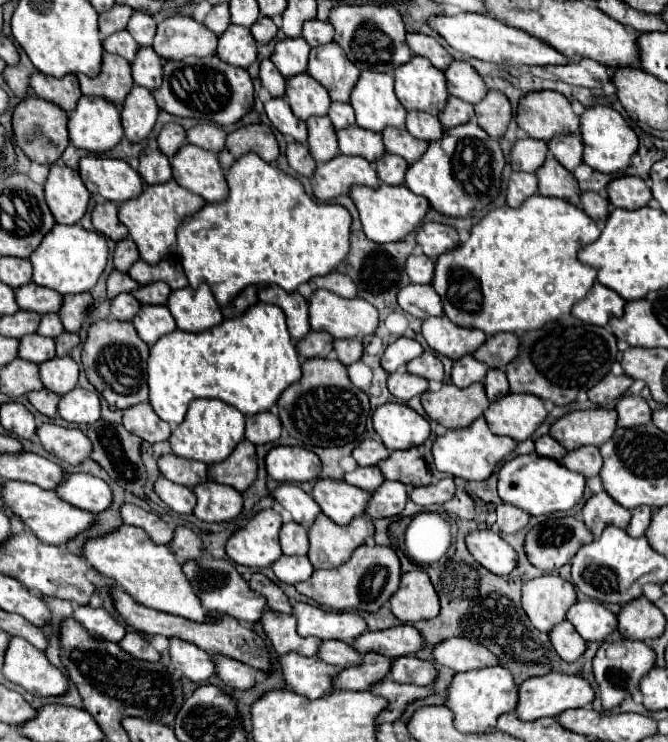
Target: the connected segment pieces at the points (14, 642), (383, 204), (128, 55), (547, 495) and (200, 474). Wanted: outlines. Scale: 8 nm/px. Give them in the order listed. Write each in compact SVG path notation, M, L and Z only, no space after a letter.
M11 635L3 657L3 675L9 681L25 687L29 693L49 697L63 695L67 691L65 675L51 665L45 653L33 647L29 641Z
M379 185L379 189L369 189L369 187L353 187L351 189L351 199L355 201L359 209L359 217L363 223L363 231L369 239L375 243L391 243L391 241L401 241L405 239L413 229L417 229L427 211L431 209L429 201L421 195L415 195L409 191L405 185Z
M117 31L117 35L111 35L111 37L105 37L103 39L103 49L107 53L115 53L115 55L121 55L125 57L129 63L137 57L137 51L139 51L139 45L137 41L131 37L129 31Z
M517 455L505 461L499 469L499 497L505 503L511 503L529 515L545 515L555 511L569 511L583 499L585 491L585 477L581 473L565 469L561 463L553 459L531 455Z
M173 453L159 459L159 469L161 469L163 477L167 477L169 481L191 487L191 489L195 485L207 481L207 465L205 463L181 459Z

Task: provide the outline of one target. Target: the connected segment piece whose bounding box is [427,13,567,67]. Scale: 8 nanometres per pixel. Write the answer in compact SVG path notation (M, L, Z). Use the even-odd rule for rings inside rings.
M457 13L457 15L433 15L427 19L427 25L437 31L455 51L461 51L465 55L499 63L499 65L557 65L565 63L567 59L549 43L535 39L533 35L509 27L491 15L481 15L481 13Z

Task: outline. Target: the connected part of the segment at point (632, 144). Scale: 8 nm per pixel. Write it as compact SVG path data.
M591 107L581 115L581 137L585 143L585 163L599 173L621 173L631 165L633 155L639 149L639 137L627 125L627 121L611 107Z

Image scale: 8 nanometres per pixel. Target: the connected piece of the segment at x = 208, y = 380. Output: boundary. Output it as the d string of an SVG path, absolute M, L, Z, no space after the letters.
M257 303L245 311L245 315L235 319L225 319L221 325L203 331L203 333L187 333L173 331L161 337L149 355L149 403L155 413L171 423L179 425L189 409L189 403L195 399L221 399L231 407L239 409L243 415L257 415L263 411L271 411L277 405L281 393L301 379L301 363L297 355L297 347L291 341L287 329L287 317L281 307L273 307L267 303Z

